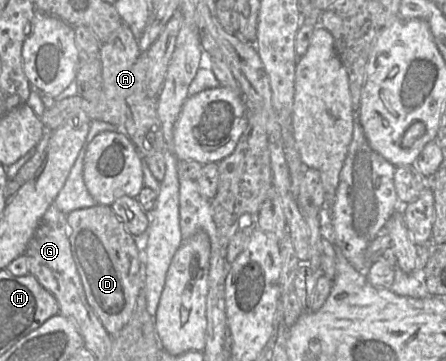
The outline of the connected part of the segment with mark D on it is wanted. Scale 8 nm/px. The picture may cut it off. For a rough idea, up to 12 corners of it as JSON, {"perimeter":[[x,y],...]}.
{"perimeter":[[111,206],[67,215],[86,299],[110,335],[145,284],[140,242]]}

